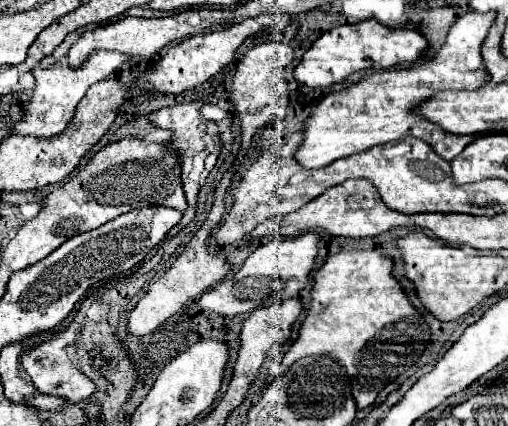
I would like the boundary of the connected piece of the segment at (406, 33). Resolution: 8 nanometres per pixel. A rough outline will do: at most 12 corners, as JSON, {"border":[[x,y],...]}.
{"border":[[376,20],[318,36],[296,82],[326,88],[364,68],[410,64],[418,30]]}

